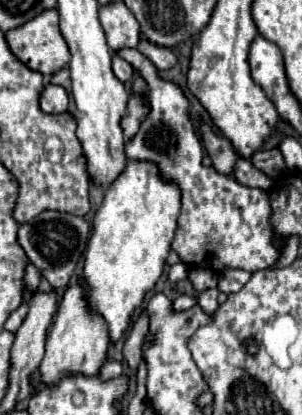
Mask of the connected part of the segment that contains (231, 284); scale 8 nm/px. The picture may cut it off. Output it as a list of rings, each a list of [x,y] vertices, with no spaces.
[[[229,268],[229,270],[223,270],[221,272],[221,278],[219,278],[217,288],[221,292],[225,292],[225,294],[239,292],[249,278],[251,278],[251,272],[247,272],[247,270],[233,270],[233,268]]]

